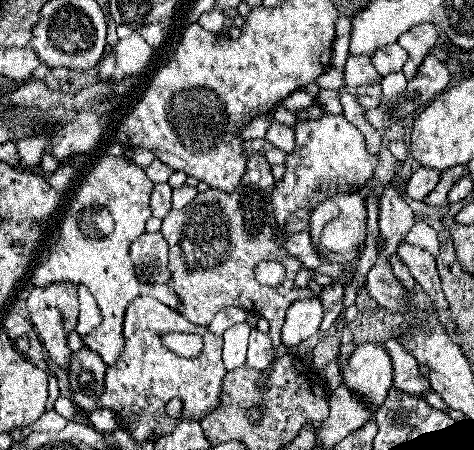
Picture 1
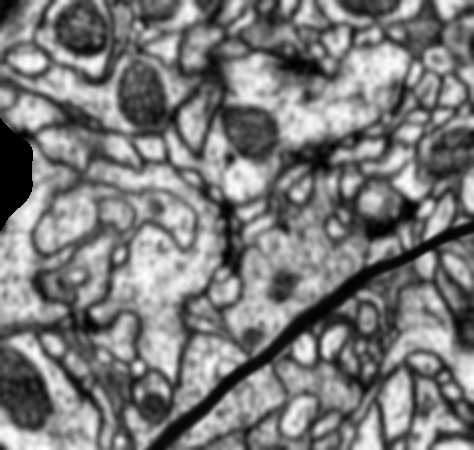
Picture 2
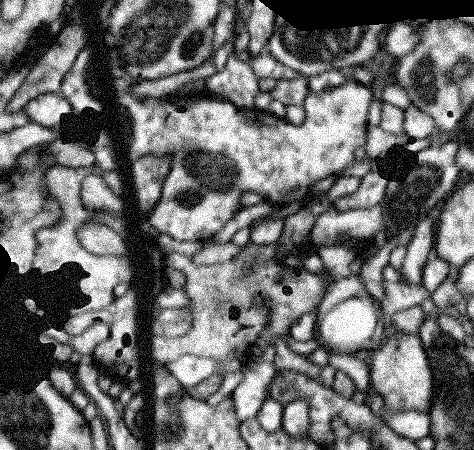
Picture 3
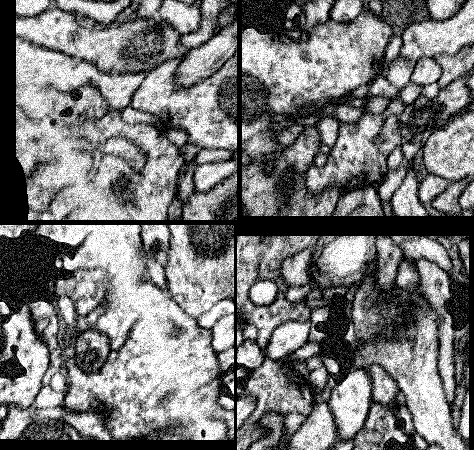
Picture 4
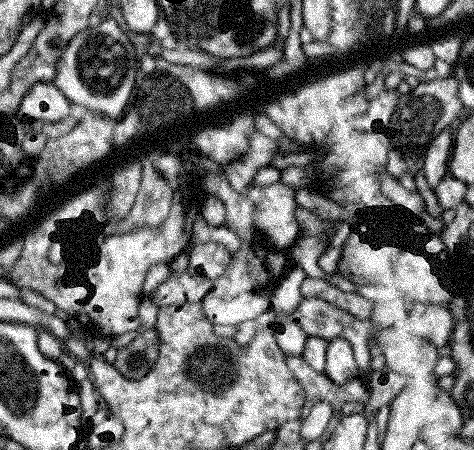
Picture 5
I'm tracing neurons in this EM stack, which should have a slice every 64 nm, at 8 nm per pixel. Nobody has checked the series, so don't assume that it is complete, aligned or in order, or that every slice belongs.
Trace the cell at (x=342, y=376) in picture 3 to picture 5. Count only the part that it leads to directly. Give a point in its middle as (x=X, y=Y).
(x=383, y=314)

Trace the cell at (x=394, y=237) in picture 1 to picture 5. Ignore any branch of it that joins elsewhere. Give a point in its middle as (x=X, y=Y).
(x=435, y=168)

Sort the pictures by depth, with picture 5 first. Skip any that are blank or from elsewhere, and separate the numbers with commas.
5, 3, 2, 4, 1

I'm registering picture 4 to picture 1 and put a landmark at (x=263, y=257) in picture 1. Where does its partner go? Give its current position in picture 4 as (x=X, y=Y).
(x=262, y=275)

